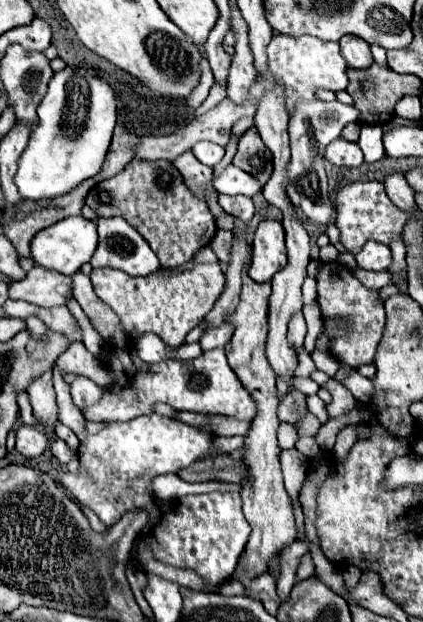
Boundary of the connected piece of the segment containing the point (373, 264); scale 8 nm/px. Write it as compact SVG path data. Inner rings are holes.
M367 241L367 245L355 255L357 265L369 271L385 271L393 263L393 255L389 245L379 241Z

